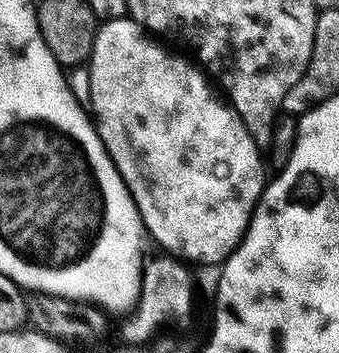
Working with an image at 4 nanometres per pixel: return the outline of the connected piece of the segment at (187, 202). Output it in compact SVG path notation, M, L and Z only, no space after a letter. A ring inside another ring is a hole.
M130 18L105 20L98 25L89 61L89 87L92 90L89 108L93 113L94 123L98 127L99 137L103 139L103 145L109 154L109 158L117 166L125 186L131 191L133 202L143 219L146 235L150 239L152 236L167 251L164 253L170 254L180 261L190 262L192 265L215 264L215 266L219 266L233 255L236 246L243 241L243 235L247 233L247 227L251 225L251 216L255 213L255 208L259 204L259 198L262 196L265 187L265 179L263 180L263 164L265 168L265 160L264 157L263 160L259 157L259 152L261 152L260 145L253 142L249 130L245 130L241 118L230 103L224 102L222 99L219 101L207 89L207 84L209 85L208 77L190 59L187 59L188 61L182 60L181 57L174 56L171 52L166 52L162 48L162 46L164 47L162 43L159 43L159 45L154 44L154 42L159 43L152 39L137 21Z

